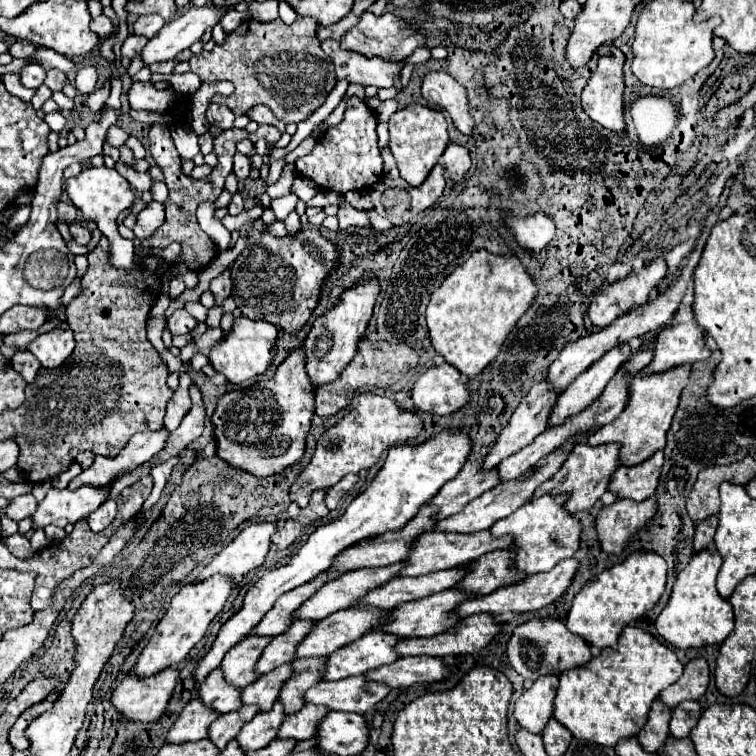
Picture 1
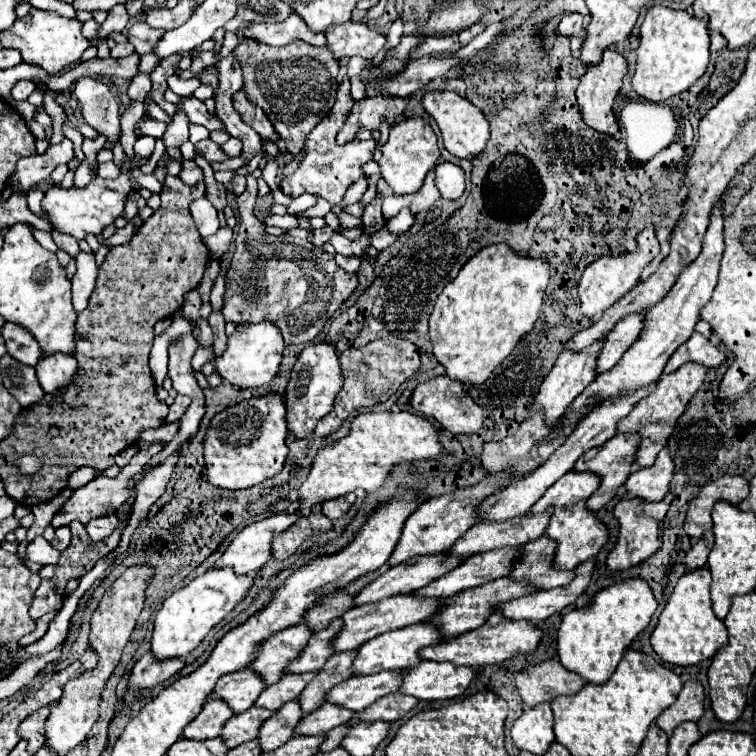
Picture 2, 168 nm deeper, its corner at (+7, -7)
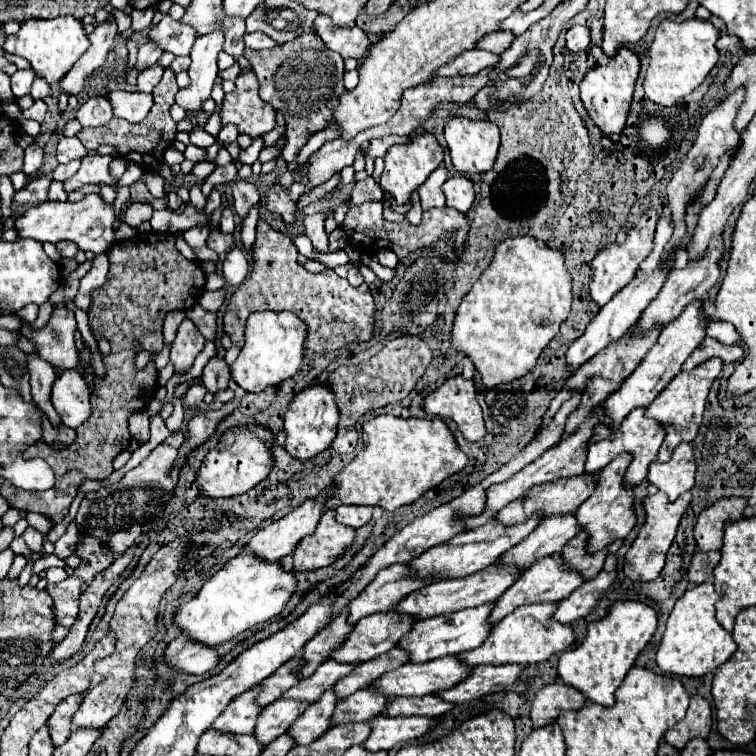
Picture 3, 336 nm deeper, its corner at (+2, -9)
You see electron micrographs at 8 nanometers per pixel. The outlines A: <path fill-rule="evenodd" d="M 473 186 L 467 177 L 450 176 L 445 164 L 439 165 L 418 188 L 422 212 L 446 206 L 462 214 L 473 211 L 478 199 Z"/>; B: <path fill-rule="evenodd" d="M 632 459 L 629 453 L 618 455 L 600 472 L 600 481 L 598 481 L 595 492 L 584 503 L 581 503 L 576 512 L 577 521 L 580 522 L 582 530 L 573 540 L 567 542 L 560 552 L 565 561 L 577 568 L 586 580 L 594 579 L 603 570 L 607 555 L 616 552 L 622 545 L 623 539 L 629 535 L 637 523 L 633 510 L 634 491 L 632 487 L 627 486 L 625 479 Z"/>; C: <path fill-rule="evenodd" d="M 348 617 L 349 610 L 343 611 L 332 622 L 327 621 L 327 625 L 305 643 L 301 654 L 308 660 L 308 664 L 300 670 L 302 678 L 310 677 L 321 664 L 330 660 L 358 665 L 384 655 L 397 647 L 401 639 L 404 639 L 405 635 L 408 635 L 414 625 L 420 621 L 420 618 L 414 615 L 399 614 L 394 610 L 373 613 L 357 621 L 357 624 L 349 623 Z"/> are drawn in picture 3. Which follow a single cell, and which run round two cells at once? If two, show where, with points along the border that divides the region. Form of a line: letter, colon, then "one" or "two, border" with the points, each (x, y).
A: two, border (450, 176), (442, 186), (446, 205)
B: two, border (582, 530), (588, 535), (586, 546), (592, 551), (604, 548), (617, 539), (621, 541)
C: two, border (354, 624), (346, 639), (331, 653), (332, 659)

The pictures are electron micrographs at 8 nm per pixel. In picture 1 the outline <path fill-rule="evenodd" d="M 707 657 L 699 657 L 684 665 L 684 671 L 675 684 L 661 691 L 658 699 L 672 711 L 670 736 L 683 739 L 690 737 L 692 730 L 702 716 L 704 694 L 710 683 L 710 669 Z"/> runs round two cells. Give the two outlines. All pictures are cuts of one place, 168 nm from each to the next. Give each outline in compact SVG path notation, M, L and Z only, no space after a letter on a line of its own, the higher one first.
M699 657L684 665L684 671L675 684L661 691L658 699L671 711L685 701L701 701L710 683L710 669L707 657Z
M685 701L674 707L670 720L670 736L683 739L690 737L702 716L701 701Z

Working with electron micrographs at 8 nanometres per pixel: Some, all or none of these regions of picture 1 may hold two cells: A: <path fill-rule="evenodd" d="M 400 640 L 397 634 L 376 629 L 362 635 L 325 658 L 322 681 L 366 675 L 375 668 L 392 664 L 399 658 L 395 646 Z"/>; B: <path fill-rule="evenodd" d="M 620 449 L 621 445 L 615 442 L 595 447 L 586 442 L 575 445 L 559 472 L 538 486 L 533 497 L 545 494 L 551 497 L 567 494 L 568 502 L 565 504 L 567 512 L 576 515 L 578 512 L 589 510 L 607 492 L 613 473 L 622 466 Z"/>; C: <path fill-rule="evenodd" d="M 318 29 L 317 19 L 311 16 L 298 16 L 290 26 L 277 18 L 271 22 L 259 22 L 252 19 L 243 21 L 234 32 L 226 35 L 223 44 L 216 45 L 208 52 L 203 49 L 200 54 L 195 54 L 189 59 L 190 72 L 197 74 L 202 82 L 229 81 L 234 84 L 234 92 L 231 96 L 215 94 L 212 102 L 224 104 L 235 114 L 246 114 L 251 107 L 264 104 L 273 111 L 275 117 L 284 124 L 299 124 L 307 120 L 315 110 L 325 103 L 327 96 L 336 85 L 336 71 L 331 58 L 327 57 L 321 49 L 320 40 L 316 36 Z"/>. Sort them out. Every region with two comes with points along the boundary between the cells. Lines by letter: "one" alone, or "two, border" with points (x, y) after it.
A: one
B: one
C: one

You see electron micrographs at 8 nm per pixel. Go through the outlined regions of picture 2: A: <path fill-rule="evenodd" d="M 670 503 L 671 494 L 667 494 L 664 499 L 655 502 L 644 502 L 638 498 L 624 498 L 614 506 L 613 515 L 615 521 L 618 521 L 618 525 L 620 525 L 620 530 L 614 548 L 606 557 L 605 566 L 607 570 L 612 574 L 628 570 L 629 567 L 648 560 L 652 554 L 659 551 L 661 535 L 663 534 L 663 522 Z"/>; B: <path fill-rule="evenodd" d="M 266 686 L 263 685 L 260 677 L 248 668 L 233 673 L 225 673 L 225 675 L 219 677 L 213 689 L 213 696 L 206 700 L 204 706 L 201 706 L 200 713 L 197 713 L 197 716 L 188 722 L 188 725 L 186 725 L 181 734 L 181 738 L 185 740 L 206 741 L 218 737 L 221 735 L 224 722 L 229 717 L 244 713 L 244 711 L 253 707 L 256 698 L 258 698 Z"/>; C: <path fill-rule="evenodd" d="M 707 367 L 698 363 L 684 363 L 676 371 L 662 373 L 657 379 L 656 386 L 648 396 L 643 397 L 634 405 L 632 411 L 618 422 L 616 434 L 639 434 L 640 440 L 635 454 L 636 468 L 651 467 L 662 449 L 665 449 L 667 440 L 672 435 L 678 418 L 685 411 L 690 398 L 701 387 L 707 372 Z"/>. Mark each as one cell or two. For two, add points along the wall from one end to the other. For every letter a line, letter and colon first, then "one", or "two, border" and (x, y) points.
A: one
B: two, border (212, 697), (222, 700), (235, 713)
C: one

